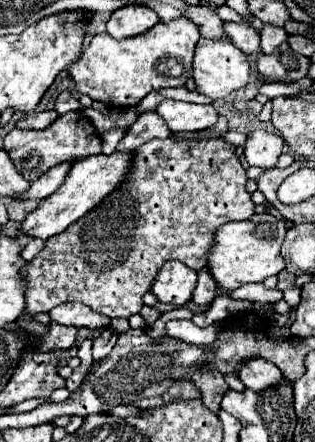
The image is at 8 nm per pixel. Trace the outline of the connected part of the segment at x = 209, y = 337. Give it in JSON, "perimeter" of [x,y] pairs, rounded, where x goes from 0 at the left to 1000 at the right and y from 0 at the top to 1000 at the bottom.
{"perimeter":[[[575,722],[575,726],[537,726],[530,731],[530,758],[575,767],[587,776],[613,776],[613,781],[663,781],[689,767],[689,753],[702,740],[708,740],[702,726],[638,744],[606,722]]]}

